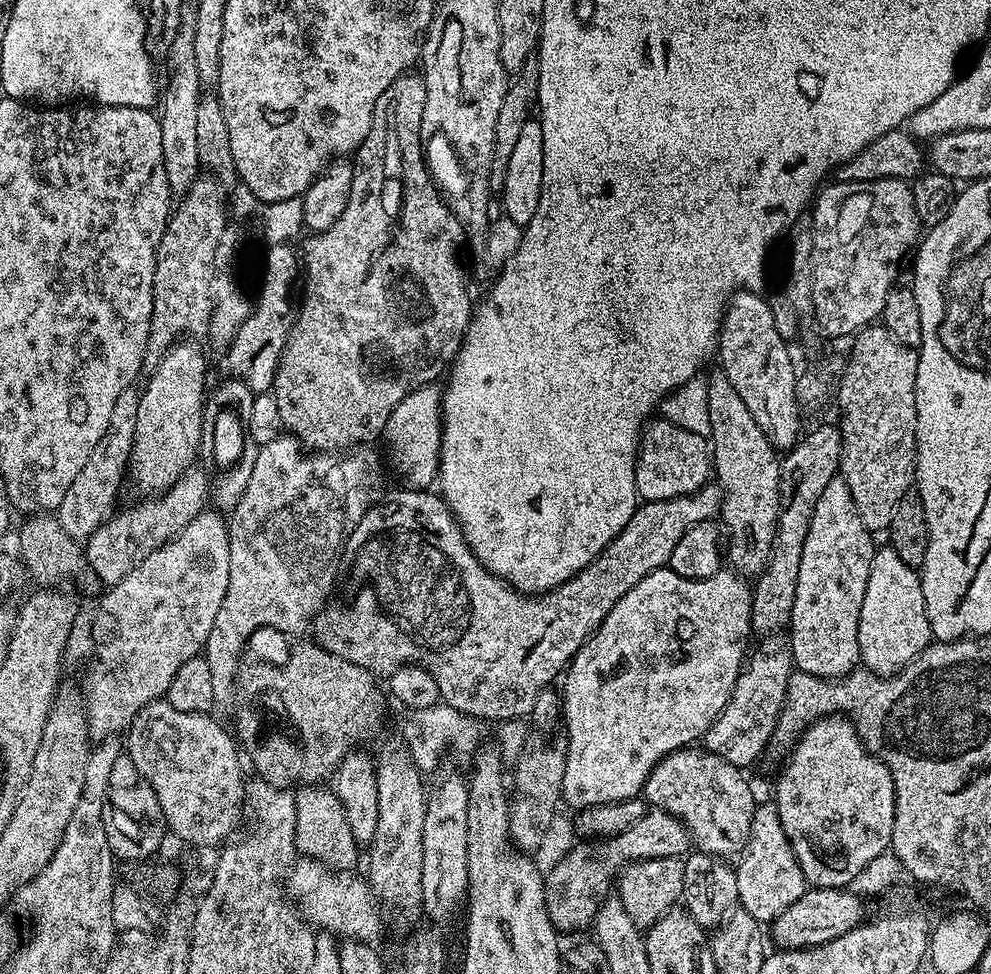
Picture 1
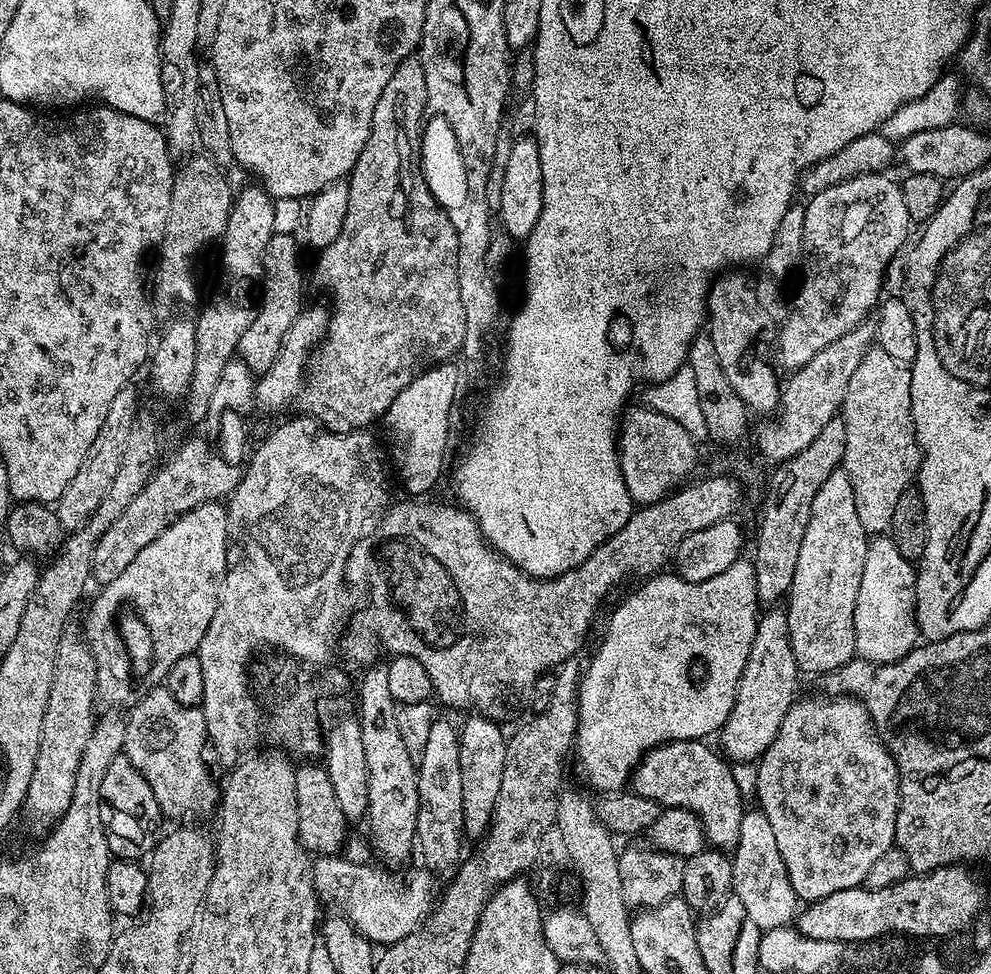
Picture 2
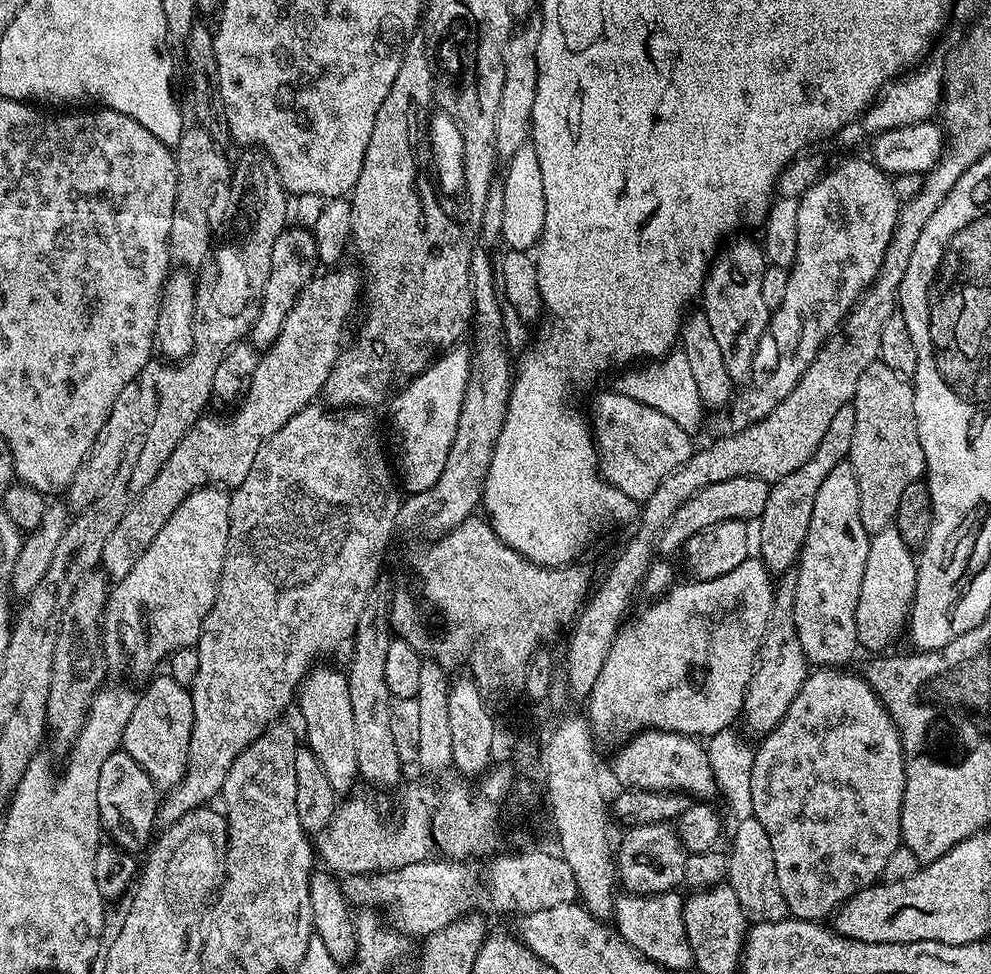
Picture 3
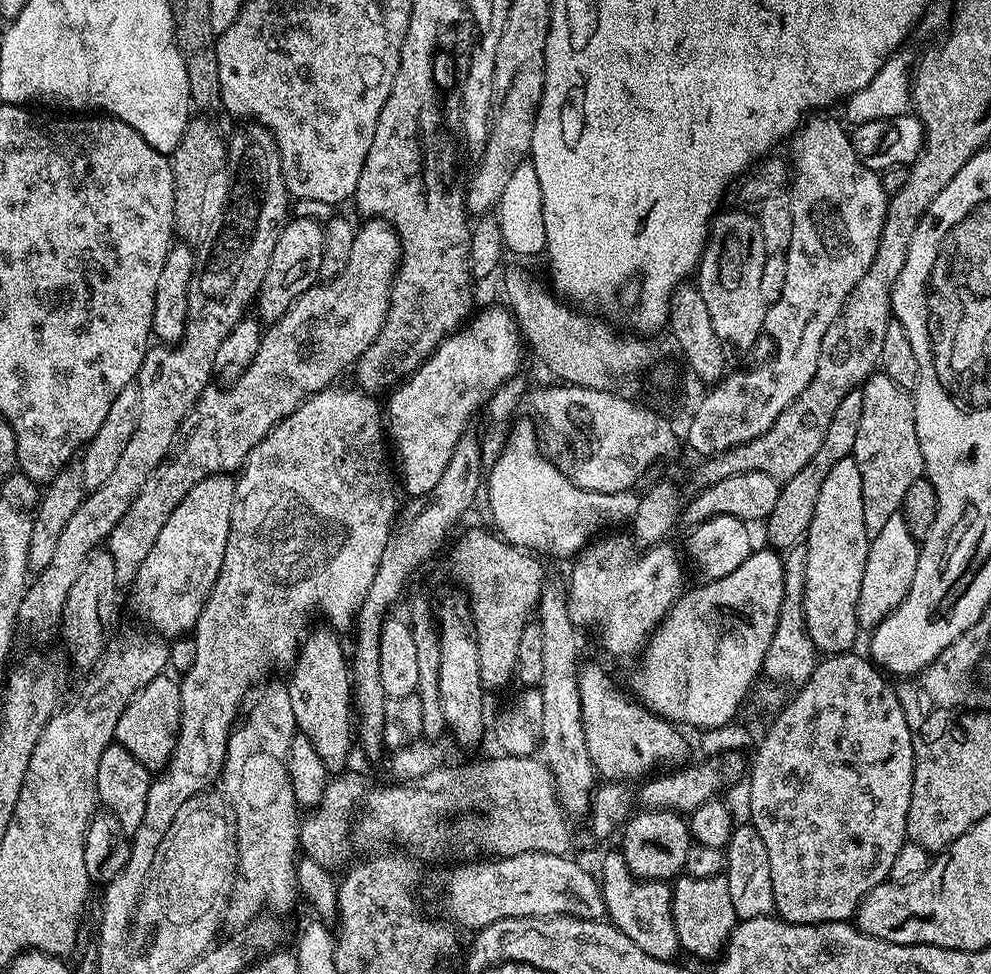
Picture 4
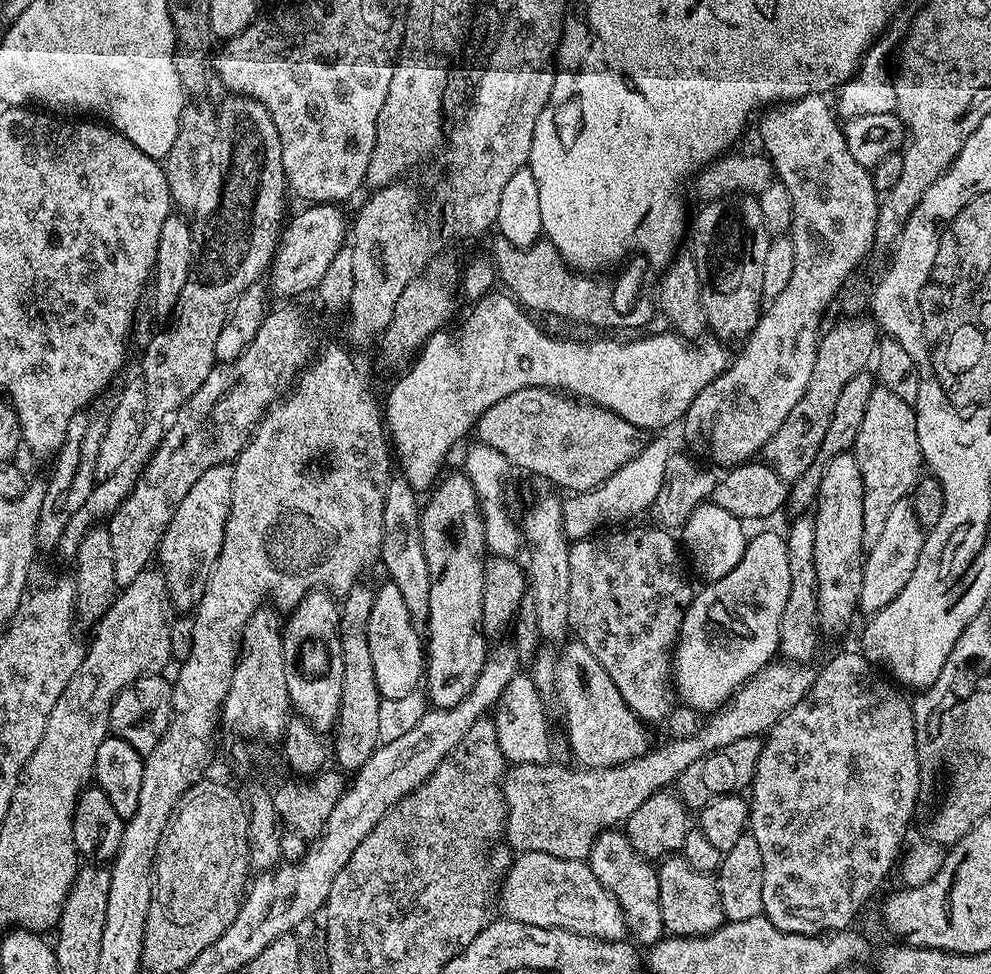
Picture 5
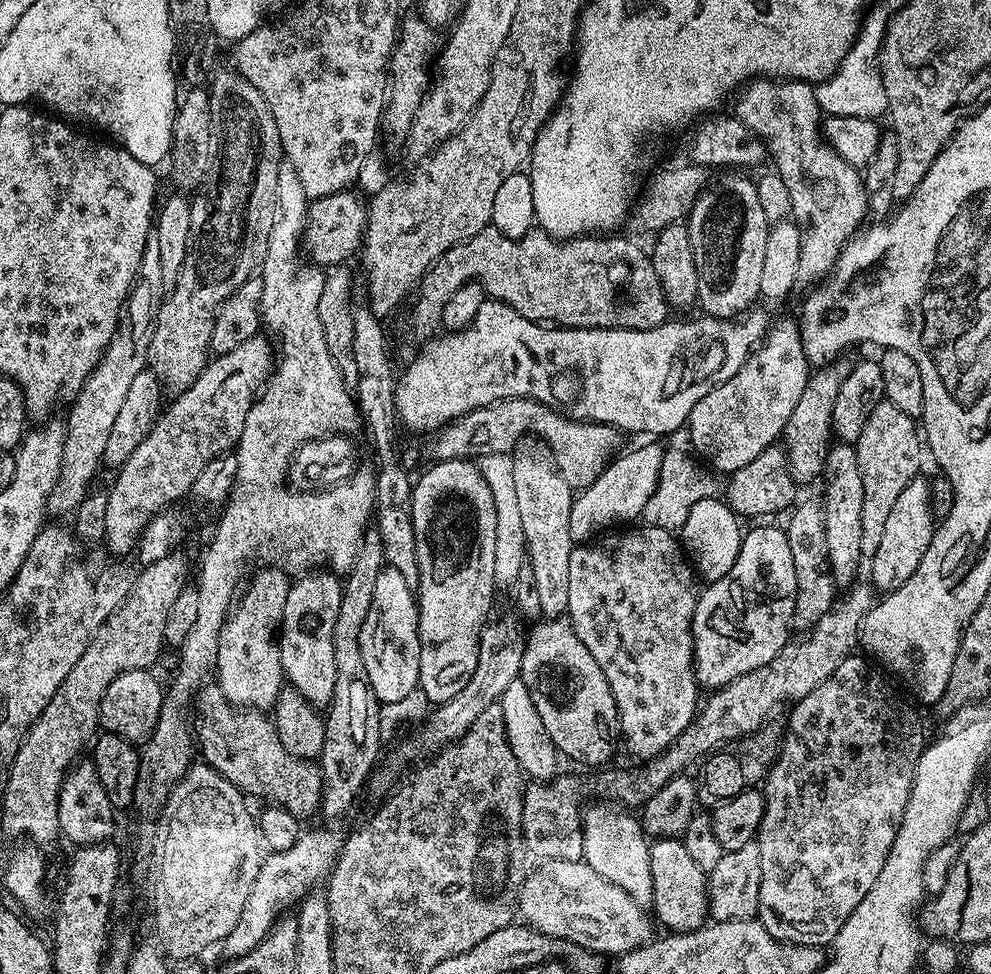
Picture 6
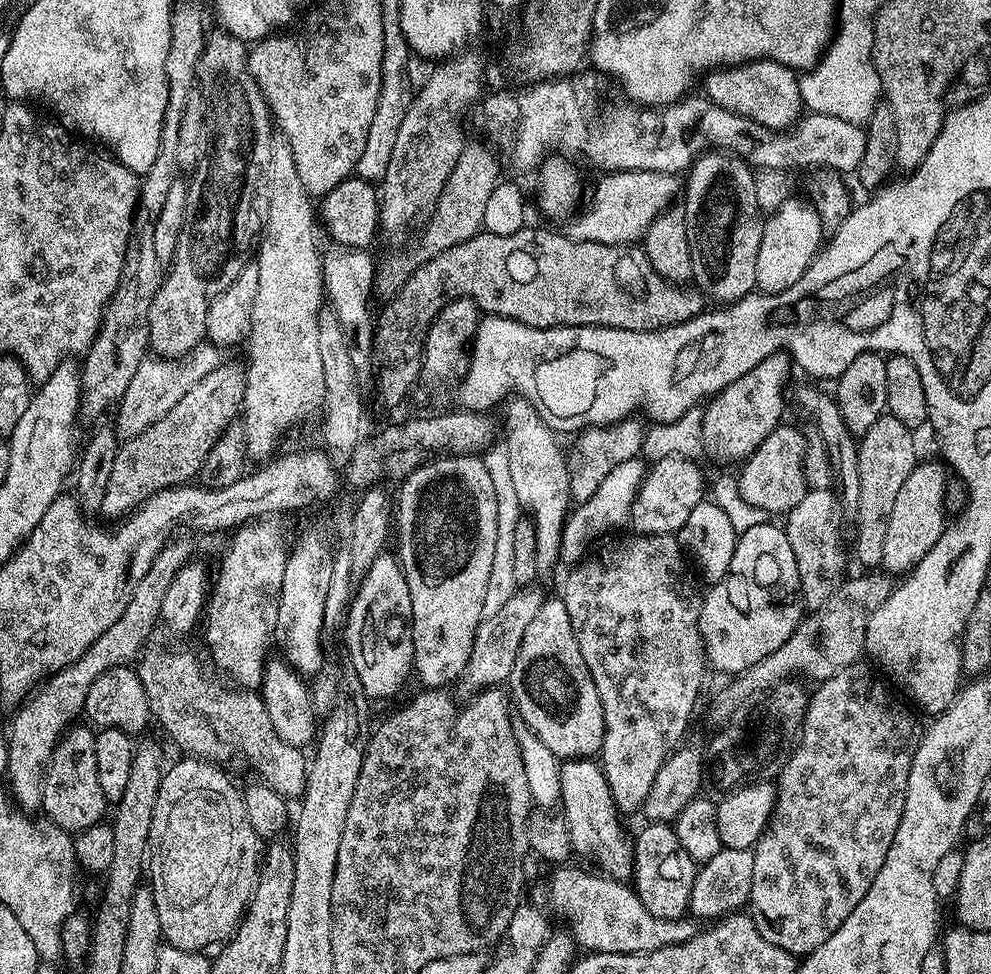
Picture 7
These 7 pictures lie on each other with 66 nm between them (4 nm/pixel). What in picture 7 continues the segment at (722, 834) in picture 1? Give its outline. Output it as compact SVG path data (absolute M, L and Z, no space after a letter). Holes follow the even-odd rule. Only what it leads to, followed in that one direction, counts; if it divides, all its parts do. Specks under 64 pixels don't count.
M545 599L542 610L538 610L538 615L530 618L530 626L526 626L526 634L522 634L520 653L518 658L514 658L514 670L508 675L506 688L510 693L515 715L520 715L522 724L540 738L543 745L561 761L592 758L599 753L604 741L604 710L594 686L594 678L582 658L582 650L578 650L578 638L574 638L570 614L566 614L563 599Z

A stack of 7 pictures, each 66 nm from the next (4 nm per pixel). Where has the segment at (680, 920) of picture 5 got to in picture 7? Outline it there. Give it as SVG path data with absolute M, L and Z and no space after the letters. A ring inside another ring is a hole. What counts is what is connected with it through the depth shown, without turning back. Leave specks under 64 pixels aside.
M648 822L645 828L637 836L634 836L634 855L636 861L632 867L634 877L634 891L636 897L654 914L654 918L666 918L667 920L682 920L689 915L688 903L694 890L694 878L698 871L698 865L695 860L682 850L678 842L678 834L675 827L668 822Z

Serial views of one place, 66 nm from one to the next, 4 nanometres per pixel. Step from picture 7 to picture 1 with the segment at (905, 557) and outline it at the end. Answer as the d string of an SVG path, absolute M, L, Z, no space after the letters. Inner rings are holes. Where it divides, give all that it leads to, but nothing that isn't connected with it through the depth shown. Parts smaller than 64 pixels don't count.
M891 546L877 547L870 562L870 578L866 578L866 594L862 594L862 610L858 618L860 664L880 676L895 676L911 660L918 658L918 654L922 654L922 650L926 650L933 640L930 618L922 598L919 571L904 562Z

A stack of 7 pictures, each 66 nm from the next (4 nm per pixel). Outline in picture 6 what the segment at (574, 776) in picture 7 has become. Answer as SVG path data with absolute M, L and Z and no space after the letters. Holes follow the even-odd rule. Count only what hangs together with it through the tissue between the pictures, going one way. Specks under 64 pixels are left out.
M611 803L592 804L583 809L582 850L584 863L606 878L606 882L614 882L618 890L626 890L634 902L641 906L651 905L653 879L650 878L649 841L639 819L631 811Z

